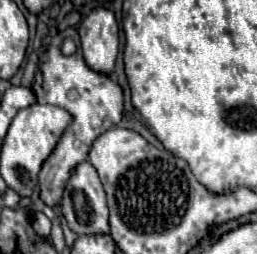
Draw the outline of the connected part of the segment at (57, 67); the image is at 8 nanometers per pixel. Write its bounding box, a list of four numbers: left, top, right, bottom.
[33,29,123,207]

